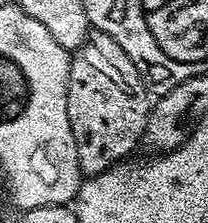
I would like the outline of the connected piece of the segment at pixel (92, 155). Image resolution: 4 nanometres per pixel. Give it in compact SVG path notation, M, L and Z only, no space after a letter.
M94 31L87 36L79 49L73 50L66 98L68 99L68 123L76 139L78 166L86 177L94 177L105 169L111 169L119 161L127 160L133 154L130 152L134 148L139 148L148 123L152 97L146 84L140 79L132 59L124 55L124 47L120 47L116 39Z

